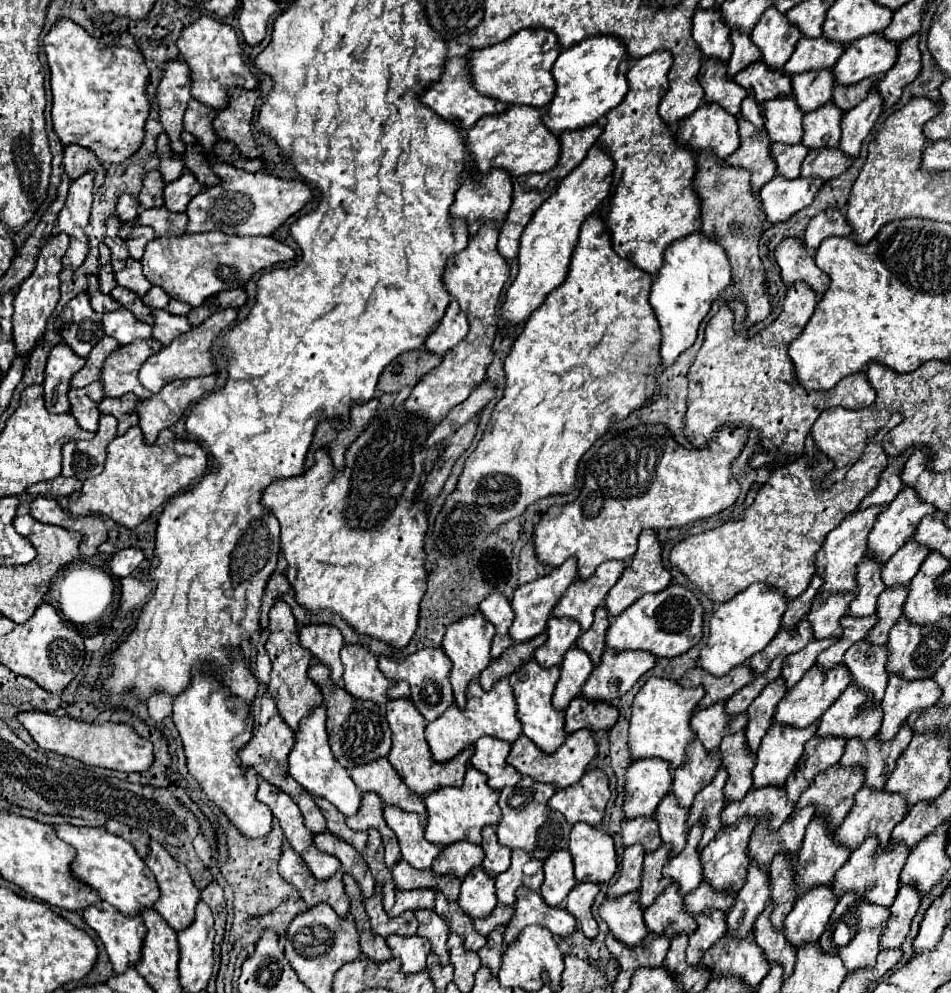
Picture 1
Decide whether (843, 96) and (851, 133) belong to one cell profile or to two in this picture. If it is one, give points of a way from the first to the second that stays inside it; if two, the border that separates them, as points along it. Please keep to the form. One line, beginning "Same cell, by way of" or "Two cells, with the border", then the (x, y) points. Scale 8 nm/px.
Two cells, with the border (843, 114), (847, 114), (858, 103), (864, 101), (869, 95), (870, 89), (875, 86)

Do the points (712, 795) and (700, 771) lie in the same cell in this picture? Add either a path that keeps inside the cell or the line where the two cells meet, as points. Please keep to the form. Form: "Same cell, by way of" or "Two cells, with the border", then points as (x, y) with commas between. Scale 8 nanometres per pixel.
Two cells, with the border (689, 808), (694, 803), (697, 794), (712, 782), (720, 768)

